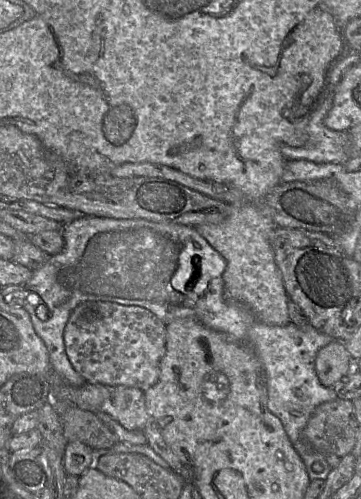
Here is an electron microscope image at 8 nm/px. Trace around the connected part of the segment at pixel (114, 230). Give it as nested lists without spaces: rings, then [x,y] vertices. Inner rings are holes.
[[[84,215],[78,219],[75,219],[73,222],[70,222],[69,224],[65,224],[62,229],[62,236],[64,239],[64,247],[62,251],[58,254],[50,256],[50,258],[44,264],[42,264],[37,269],[32,270],[31,278],[24,284],[24,288],[30,291],[30,295],[27,296],[27,299],[23,305],[23,308],[26,311],[28,311],[28,313],[30,314],[31,323],[33,325],[34,331],[41,338],[41,340],[44,342],[45,346],[47,347],[52,371],[55,374],[57,374],[64,382],[68,383],[73,387],[80,387],[84,383],[86,383],[86,381],[72,367],[67,357],[67,354],[65,352],[65,346],[64,346],[64,340],[63,340],[63,332],[64,332],[64,328],[67,323],[67,320],[69,318],[69,315],[71,311],[79,304],[86,301],[103,301],[103,302],[114,302],[121,305],[140,306],[152,312],[165,325],[167,325],[168,323],[176,319],[191,318],[200,322],[202,325],[210,329],[213,329],[217,332],[220,332],[226,335],[230,340],[234,342],[248,343],[252,347],[256,357],[258,358],[258,360],[260,361],[263,367],[265,385],[267,390],[268,410],[272,414],[274,414],[277,418],[280,419],[287,436],[289,437],[291,443],[293,444],[293,446],[295,447],[295,449],[303,459],[303,462],[306,468],[312,468],[311,465],[313,465],[313,463],[317,461],[317,462],[323,463],[322,465],[323,469],[319,472],[324,473],[327,469],[331,469],[329,464],[325,460],[324,455],[318,452],[317,450],[315,450],[314,448],[312,448],[303,438],[303,430],[311,414],[315,410],[315,408],[324,402],[332,401],[338,398],[332,387],[330,388],[325,387],[319,382],[319,379],[315,373],[316,354],[320,348],[324,347],[325,345],[329,344],[334,340],[331,336],[318,331],[308,322],[303,326],[296,326],[291,322],[289,322],[284,326],[274,326],[274,325],[262,323],[258,321],[256,317],[249,310],[247,310],[243,306],[240,306],[228,300],[225,294],[224,282],[222,278],[226,268],[225,260],[214,248],[210,246],[210,244],[197,232],[197,230],[193,226],[173,223],[173,222],[153,222],[146,219],[115,219],[115,218],[108,218],[108,217],[96,217],[96,216]],[[39,303],[43,304],[47,308],[48,316],[46,320],[41,320],[36,314],[36,306]]]

